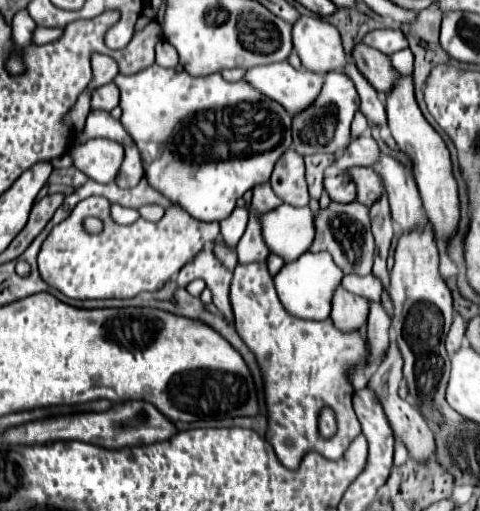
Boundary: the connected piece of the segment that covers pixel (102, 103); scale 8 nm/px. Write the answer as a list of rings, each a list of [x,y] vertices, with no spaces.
[[[107,83],[99,89],[93,91],[91,97],[91,109],[103,109],[103,111],[111,111],[113,107],[119,105],[119,89],[115,83]]]

